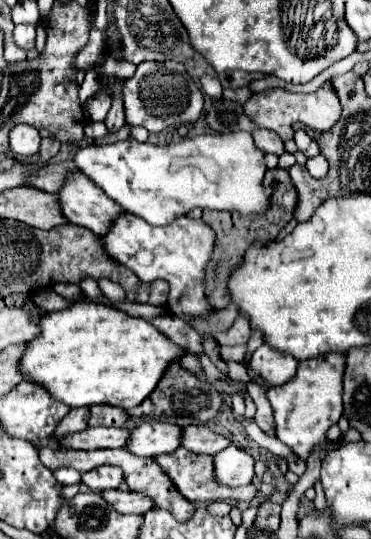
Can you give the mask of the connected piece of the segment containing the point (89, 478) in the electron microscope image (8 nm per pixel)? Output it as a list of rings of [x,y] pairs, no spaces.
[[[102,465],[92,471],[82,473],[82,483],[88,485],[92,491],[104,491],[104,489],[118,489],[124,481],[124,471],[120,467]]]

